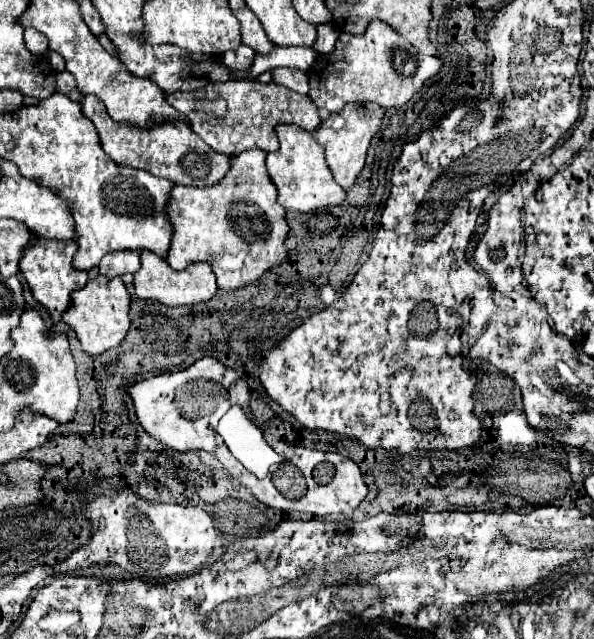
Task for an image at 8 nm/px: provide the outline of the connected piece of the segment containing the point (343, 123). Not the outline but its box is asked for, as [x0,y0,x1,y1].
[313,106,383,188]

